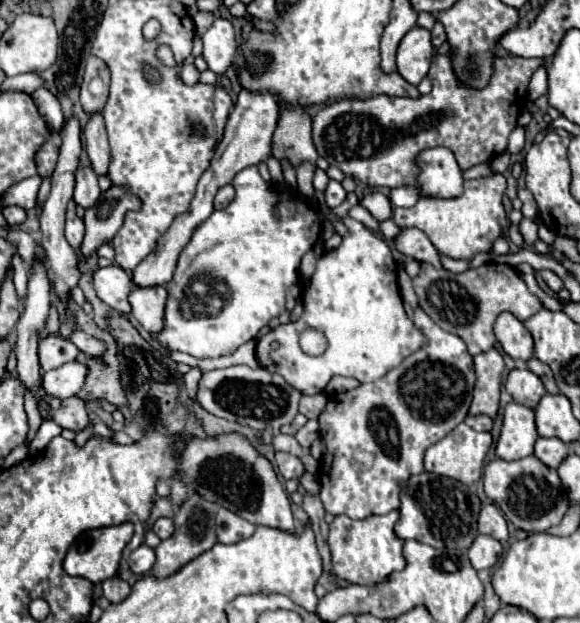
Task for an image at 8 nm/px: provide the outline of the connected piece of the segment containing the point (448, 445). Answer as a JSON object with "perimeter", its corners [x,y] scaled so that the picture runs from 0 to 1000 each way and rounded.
{"perimeter":[[[790,681],[769,703],[755,706],[752,713],[745,713],[734,722],[734,735],[731,735],[731,748],[734,758],[748,758],[748,761],[762,761],[772,767],[783,767],[797,777],[817,777],[831,767],[831,751],[834,751],[834,735],[841,719],[848,716],[848,700],[845,693],[821,693],[803,681]]]}

